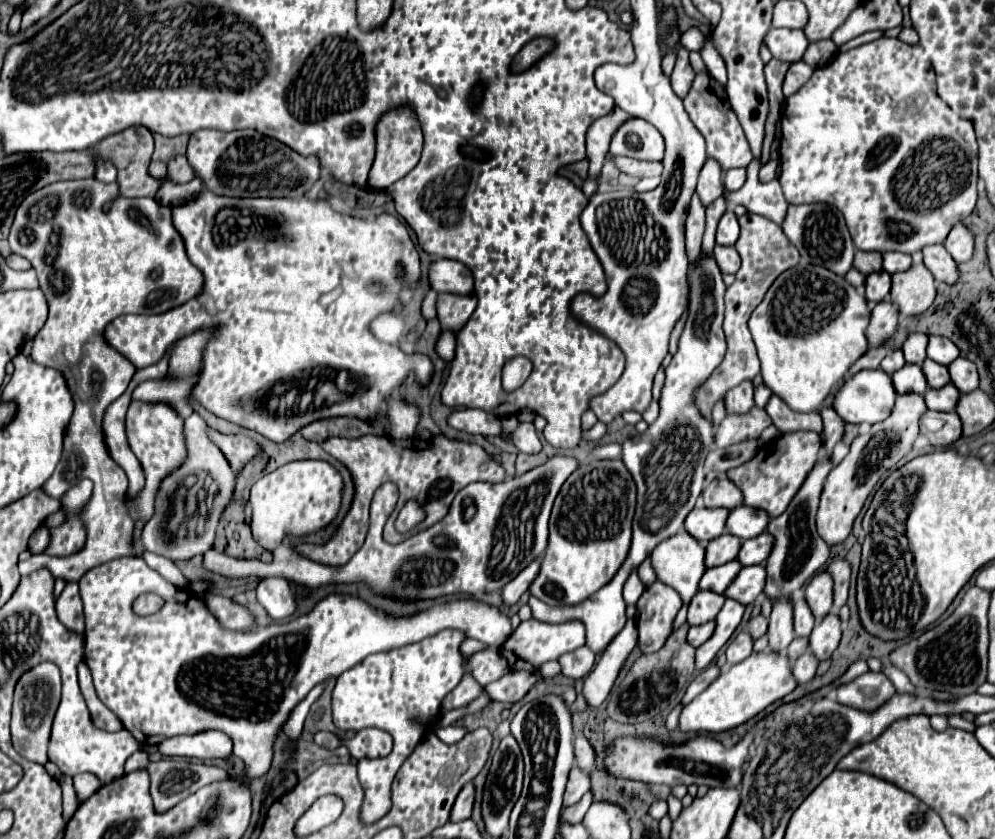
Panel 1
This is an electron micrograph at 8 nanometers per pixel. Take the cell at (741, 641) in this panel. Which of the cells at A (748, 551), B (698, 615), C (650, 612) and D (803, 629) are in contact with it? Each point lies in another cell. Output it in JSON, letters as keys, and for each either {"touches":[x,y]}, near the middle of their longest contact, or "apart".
{"A":"apart","B":"apart","C":"apart","D":"apart"}

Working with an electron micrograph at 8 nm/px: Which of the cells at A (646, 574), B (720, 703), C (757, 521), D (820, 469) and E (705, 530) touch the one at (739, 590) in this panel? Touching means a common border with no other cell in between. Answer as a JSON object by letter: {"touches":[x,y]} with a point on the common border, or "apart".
{"A":"apart","B":"apart","C":"apart","D":{"touches":[765,577]},"E":"apart"}

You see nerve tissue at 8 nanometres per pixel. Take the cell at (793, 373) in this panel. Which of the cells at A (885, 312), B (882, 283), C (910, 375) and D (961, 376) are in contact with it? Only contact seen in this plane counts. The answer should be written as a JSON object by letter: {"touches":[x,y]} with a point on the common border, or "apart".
{"A":{"touches":[866,328]},"B":{"touches":[866,299]},"C":"apart","D":"apart"}

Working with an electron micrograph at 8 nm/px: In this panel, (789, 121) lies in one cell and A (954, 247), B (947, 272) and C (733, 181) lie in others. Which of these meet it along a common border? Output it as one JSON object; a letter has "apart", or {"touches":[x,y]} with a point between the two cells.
{"A":{"touches":[950,230]},"B":{"touches":[931,244]},"C":"apart"}

